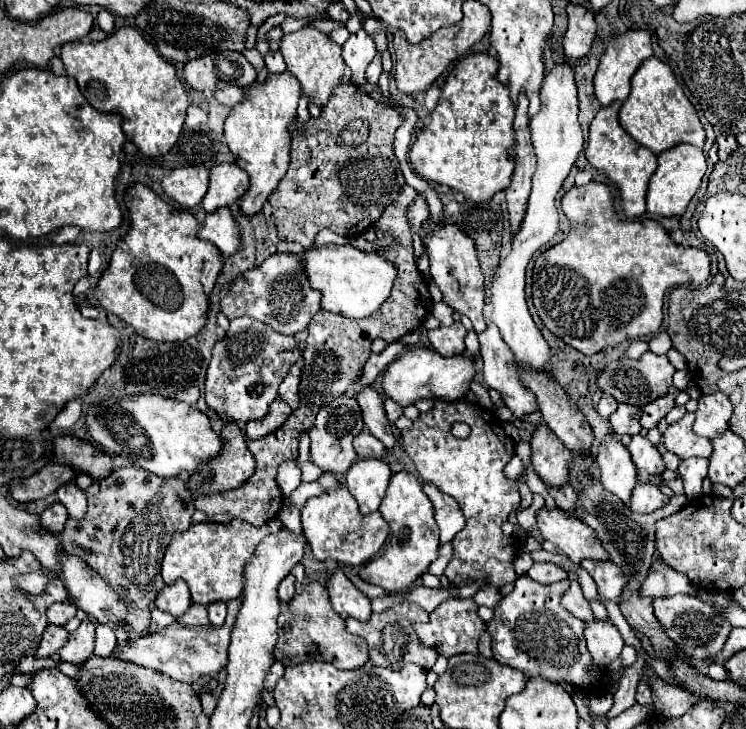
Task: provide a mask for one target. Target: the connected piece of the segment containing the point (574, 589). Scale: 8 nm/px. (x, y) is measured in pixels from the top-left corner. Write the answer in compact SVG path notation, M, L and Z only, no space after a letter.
M571 581L569 591L563 595L563 607L567 607L575 617L579 617L581 621L593 621L595 615L591 611L589 601L583 597L581 593L581 585L577 581Z

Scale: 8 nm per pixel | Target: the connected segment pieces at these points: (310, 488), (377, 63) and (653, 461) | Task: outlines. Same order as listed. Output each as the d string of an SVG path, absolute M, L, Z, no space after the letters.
M315 481L315 483L301 483L289 497L287 497L287 501L291 501L295 507L303 507L305 505L305 501L309 499L309 497L317 497L317 495L321 495L325 489Z
M377 53L377 55L373 57L373 61L371 61L371 65L367 67L367 73L365 73L365 75L367 75L367 81L369 81L369 83L377 83L381 71L383 71L383 69L381 69L381 55Z
M633 435L627 449L631 453L631 459L633 459L637 471L649 473L649 475L661 475L665 471L661 453L657 451L657 447L653 447L649 443L649 439L645 435Z

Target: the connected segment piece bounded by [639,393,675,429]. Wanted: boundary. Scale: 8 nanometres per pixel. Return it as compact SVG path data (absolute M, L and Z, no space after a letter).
M667 393L667 395L655 399L653 403L645 405L645 407L641 409L641 419L639 419L641 427L643 427L643 429L657 427L657 423L659 423L673 407L675 407L675 395L673 395L673 393Z

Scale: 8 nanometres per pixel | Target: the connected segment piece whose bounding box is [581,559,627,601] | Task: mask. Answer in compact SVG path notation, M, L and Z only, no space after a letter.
M585 559L585 561L581 561L581 567L595 579L601 599L619 601L619 595L625 587L627 579L617 565L613 565L611 561L591 561L591 559L587 561Z

